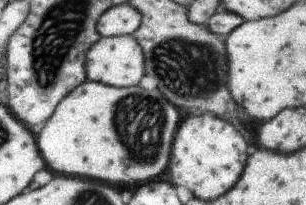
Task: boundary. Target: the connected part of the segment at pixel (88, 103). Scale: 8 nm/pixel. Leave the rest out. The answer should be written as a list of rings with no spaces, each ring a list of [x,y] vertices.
[[[87,80],[77,87],[58,106],[50,123],[40,132],[39,148],[48,162],[48,169],[55,175],[71,174],[83,178],[95,178],[109,184],[140,188],[145,183],[157,178],[169,160],[171,142],[174,142],[175,130],[180,126],[179,112],[169,104],[159,90],[146,90],[137,85],[134,87],[116,87],[102,82]]]

